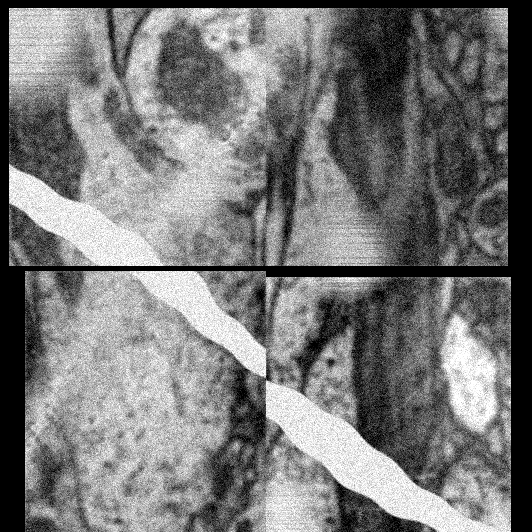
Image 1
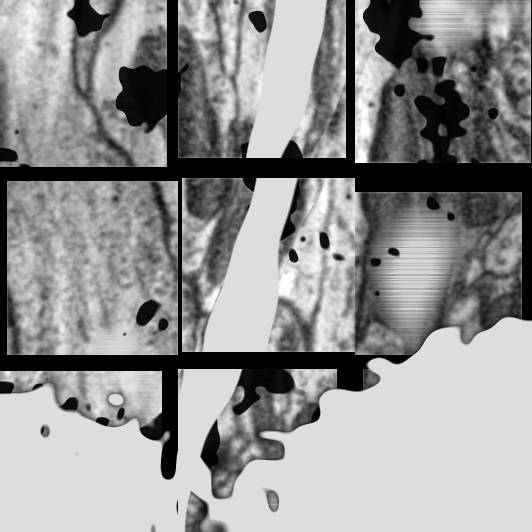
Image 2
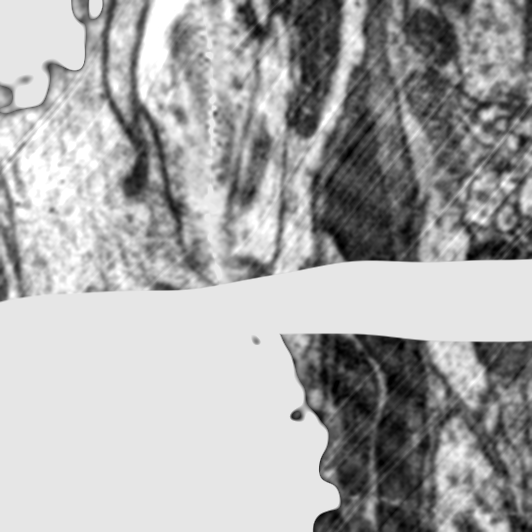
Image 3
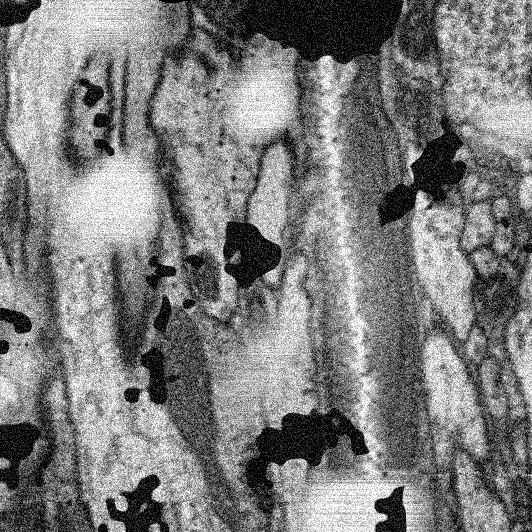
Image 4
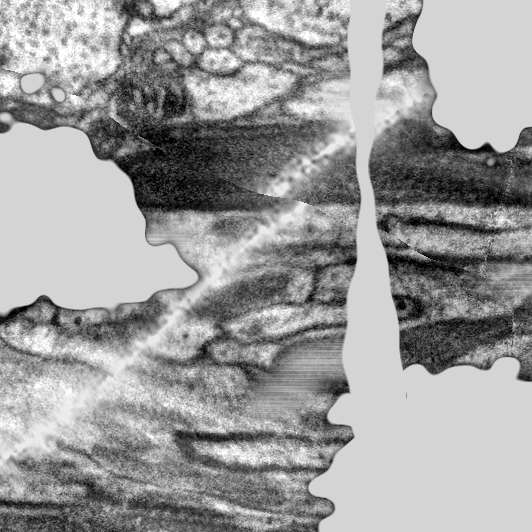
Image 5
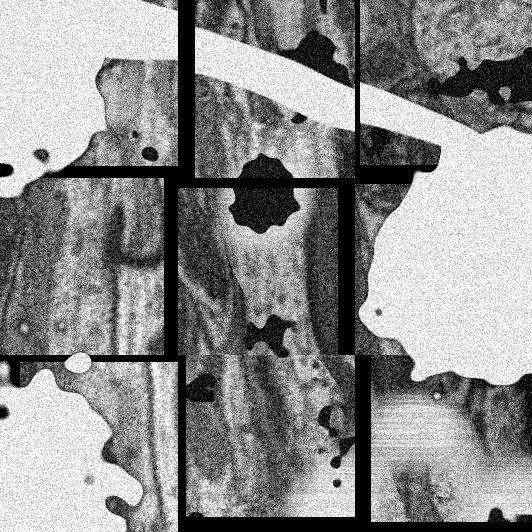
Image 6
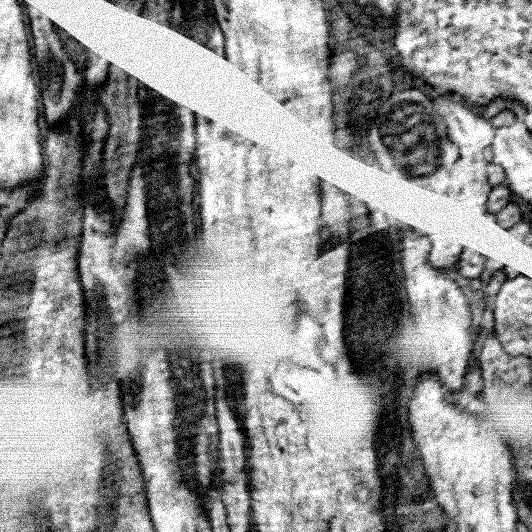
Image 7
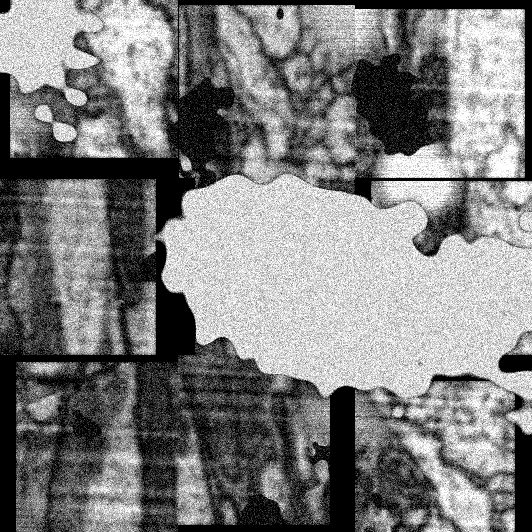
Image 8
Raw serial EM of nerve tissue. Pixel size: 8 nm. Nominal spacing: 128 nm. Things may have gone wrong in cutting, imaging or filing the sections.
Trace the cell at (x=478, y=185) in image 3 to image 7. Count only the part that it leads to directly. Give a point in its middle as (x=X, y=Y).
(x=470, y=265)

